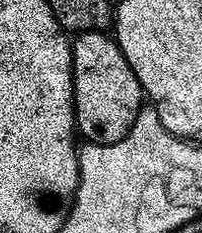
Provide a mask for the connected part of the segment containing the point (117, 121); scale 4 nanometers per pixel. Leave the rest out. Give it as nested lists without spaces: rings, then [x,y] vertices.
[[[109,32],[101,33],[80,33],[73,38],[72,52],[74,54],[74,123],[79,134],[86,136],[85,140],[92,145],[111,145],[112,143],[120,143],[120,139],[124,139],[124,135],[128,135],[128,131],[132,131],[132,123],[136,123],[138,113],[144,108],[144,94],[140,83],[136,79],[136,75],[132,71],[132,67],[128,67],[128,59],[124,59],[124,55],[120,51],[118,42],[114,40]]]

